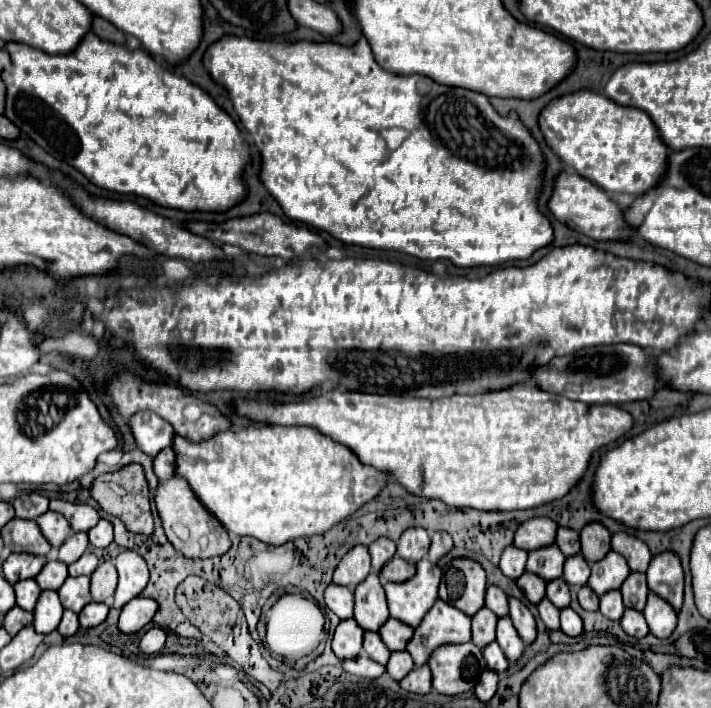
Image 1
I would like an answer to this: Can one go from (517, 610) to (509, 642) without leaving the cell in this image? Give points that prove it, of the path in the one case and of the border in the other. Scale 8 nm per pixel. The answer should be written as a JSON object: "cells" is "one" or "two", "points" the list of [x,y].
{"cells":"two","points":[[508,616],[511,618],[511,621],[513,622],[515,629],[517,629],[517,633],[521,636],[521,639],[524,641],[524,644],[526,646]]}

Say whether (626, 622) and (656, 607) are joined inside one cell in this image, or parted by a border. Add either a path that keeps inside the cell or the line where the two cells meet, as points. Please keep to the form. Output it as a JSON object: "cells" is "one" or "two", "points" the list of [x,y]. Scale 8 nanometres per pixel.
{"cells":"two","points":[[643,612],[643,615],[647,620],[647,625],[649,626],[650,632]]}

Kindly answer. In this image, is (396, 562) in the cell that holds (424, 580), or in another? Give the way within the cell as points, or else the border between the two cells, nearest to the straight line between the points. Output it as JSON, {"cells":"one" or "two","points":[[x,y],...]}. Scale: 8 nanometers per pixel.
{"cells":"two","points":[[382,580],[390,581],[393,583],[407,582],[409,579],[412,579],[415,576],[415,573],[417,572],[416,564]]}

